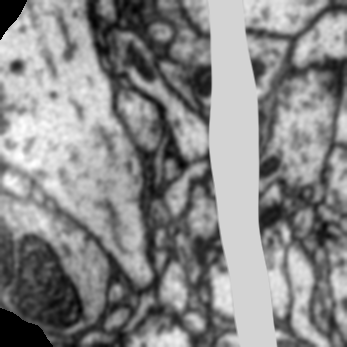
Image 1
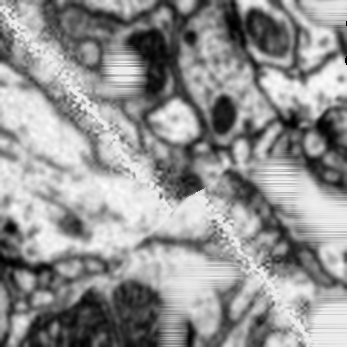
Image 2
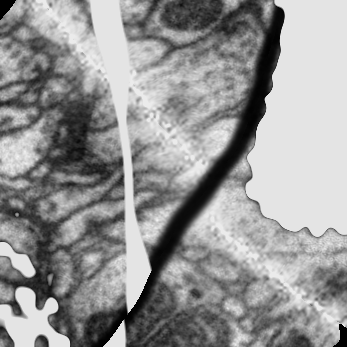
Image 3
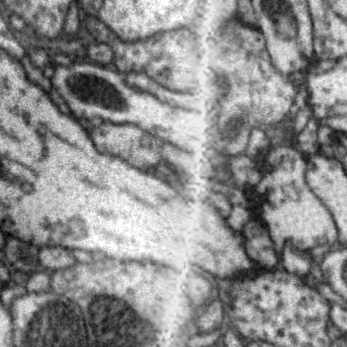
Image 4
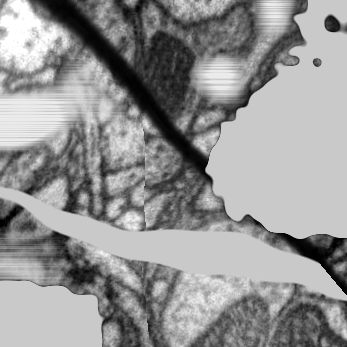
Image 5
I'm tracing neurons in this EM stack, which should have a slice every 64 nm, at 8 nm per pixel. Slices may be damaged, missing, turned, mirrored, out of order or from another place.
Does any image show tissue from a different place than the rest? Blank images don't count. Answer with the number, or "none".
none

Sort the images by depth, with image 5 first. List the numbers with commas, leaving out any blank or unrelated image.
5, 2, 3, 1, 4

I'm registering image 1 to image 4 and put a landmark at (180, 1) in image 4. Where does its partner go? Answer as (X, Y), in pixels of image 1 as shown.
(295, 19)

